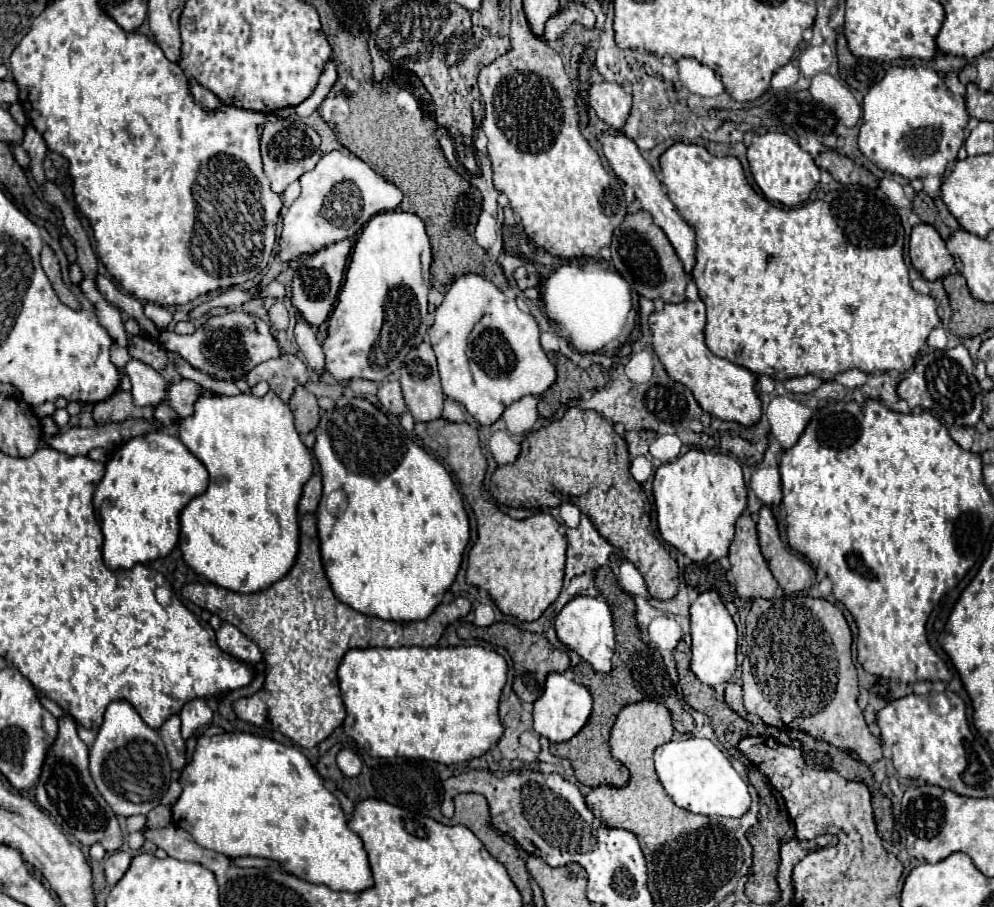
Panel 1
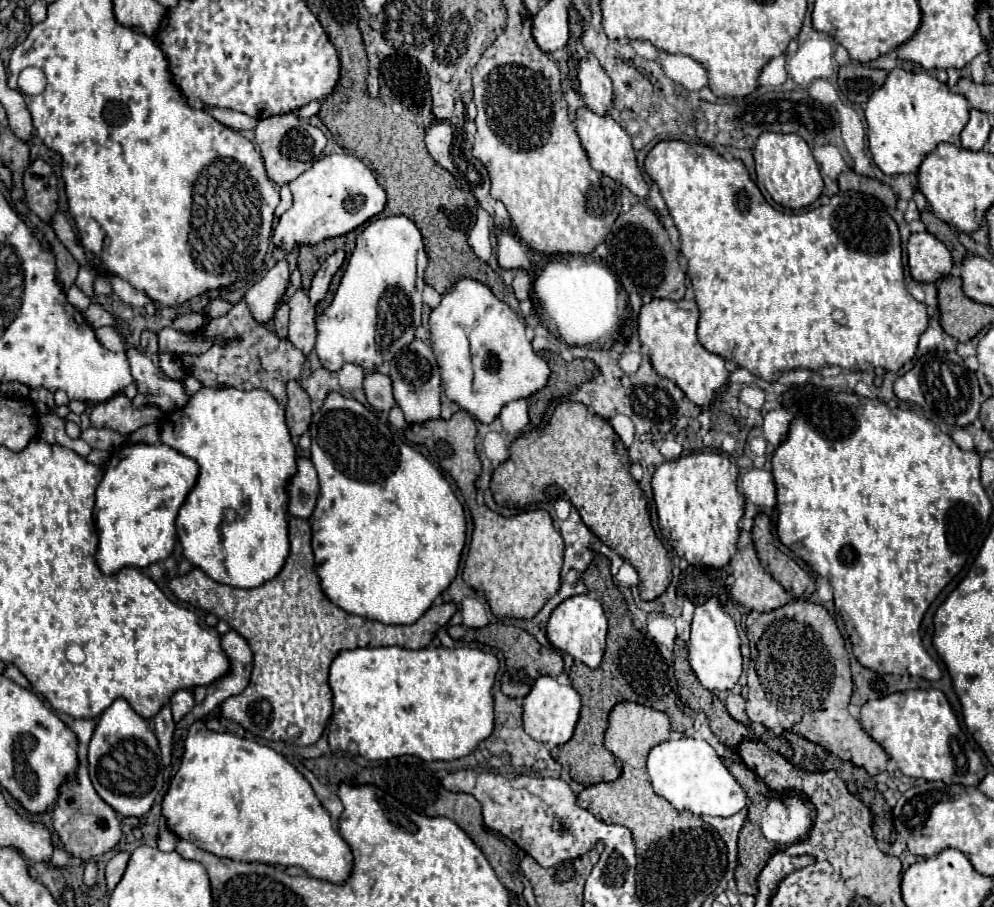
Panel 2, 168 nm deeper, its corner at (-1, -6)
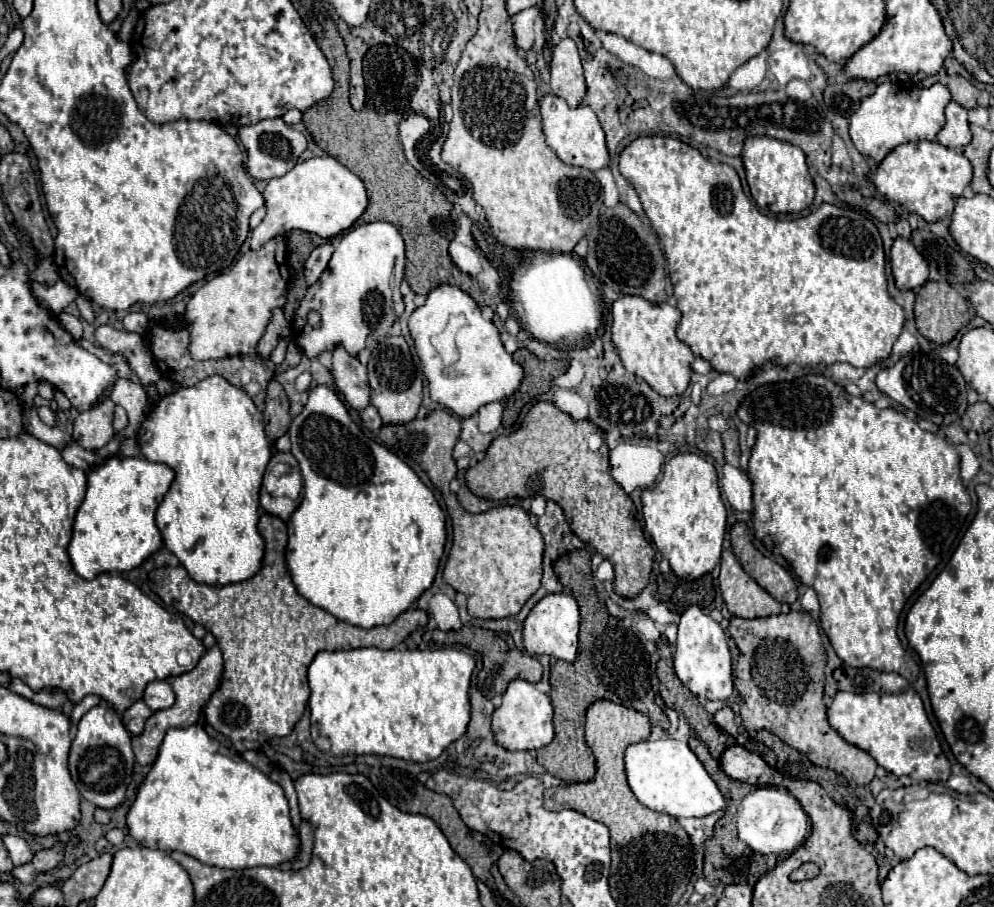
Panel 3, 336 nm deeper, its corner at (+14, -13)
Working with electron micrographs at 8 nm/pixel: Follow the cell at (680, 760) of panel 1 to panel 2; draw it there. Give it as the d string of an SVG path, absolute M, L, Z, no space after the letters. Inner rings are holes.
M678 739L662 741L648 753L648 775L654 791L670 801L678 811L690 811L694 815L730 817L746 807L746 793L738 781L724 767L716 751L702 739Z

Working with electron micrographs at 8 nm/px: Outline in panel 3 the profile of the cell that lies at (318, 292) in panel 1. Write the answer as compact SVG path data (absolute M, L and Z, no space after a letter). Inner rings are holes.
M327 242L323 246L317 246L311 252L311 256L305 262L305 278L307 278L309 286L319 280L319 276L323 274L323 270L327 268L327 264L331 260L331 254L333 254L333 244L331 242Z

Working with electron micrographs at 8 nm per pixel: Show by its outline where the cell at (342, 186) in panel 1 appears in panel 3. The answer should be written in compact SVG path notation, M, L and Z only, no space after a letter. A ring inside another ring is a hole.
M331 156L299 162L285 176L269 180L263 196L267 204L267 216L251 232L251 250L259 250L271 238L283 236L291 230L303 230L319 238L333 238L349 230L367 208L367 194L359 176Z

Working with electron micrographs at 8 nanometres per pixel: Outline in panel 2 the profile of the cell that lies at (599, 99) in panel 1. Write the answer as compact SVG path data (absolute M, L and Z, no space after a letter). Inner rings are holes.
M592 53L578 61L578 93L594 113L608 113L612 107L612 81Z

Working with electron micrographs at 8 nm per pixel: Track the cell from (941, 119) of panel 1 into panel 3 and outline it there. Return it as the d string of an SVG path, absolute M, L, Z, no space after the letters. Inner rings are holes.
M883 82L877 86L875 94L865 98L857 112L851 116L851 140L865 160L879 164L889 152L893 152L893 148L905 142L935 142L937 132L945 126L945 106L949 102L951 94L943 84L919 88L911 82Z

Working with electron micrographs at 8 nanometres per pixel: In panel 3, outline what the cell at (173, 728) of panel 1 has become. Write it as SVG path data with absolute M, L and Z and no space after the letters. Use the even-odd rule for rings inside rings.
M137 700L131 708L127 708L121 714L121 718L123 718L123 724L131 736L141 736L141 732L145 732L145 722L149 720L151 714L153 712L149 710L149 706L143 700Z

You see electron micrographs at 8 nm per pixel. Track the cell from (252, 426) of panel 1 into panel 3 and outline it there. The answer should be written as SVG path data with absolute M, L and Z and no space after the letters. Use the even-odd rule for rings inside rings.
M209 376L201 382L197 382L195 386L189 386L189 388L179 388L177 392L169 394L169 396L163 396L159 398L159 402L153 406L153 410L149 412L149 416L143 420L141 424L141 430L137 434L137 440L139 440L139 446L141 446L141 452L147 460L151 462L161 462L161 464L167 464L169 468L175 470L175 480L169 488L169 492L165 494L163 502L159 504L157 508L157 514L155 514L155 520L157 520L157 528L163 536L163 542L167 546L169 552L173 552L181 566L189 572L189 576L195 580L195 582L201 582L201 584L213 584L213 586L221 586L221 584L235 584L235 582L241 582L241 580L249 580L253 578L259 570L261 570L261 556L265 552L265 542L257 530L257 524L259 524L259 490L261 490L261 478L263 478L263 472L271 460L271 446L267 442L267 436L265 436L265 426L263 426L263 414L255 408L253 400L241 390L241 388L235 388L233 384L229 384L223 376Z

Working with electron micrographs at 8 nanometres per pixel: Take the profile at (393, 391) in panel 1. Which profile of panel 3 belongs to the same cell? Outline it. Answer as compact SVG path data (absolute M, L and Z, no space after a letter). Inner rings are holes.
M341 346L333 350L333 370L331 370L339 392L345 396L347 404L355 410L365 410L369 406L369 380L367 368L355 356L349 356Z

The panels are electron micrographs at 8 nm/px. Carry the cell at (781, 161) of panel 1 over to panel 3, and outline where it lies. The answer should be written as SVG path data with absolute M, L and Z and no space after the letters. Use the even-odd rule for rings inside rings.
M759 136L759 138L749 138L745 142L741 156L743 156L743 166L751 196L755 198L761 210L773 216L793 214L805 210L813 202L815 186L813 186L813 178L809 176L805 154L801 148L777 138Z

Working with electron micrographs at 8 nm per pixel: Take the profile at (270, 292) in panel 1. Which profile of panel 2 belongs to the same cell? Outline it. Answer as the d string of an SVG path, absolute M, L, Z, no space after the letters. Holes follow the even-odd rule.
M298 291L287 302L290 308L288 341L304 355L308 355L314 349L314 341L316 341L316 327L314 327L316 309L307 297L304 291Z

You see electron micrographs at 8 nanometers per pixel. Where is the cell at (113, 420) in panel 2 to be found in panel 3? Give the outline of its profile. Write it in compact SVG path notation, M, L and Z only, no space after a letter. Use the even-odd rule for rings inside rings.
M107 398L91 410L81 412L73 424L73 438L85 450L103 448L113 436L113 408L115 404Z

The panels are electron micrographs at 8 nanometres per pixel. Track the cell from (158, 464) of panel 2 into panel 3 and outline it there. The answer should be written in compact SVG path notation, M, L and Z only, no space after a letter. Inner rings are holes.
M119 454L87 474L87 494L77 510L73 538L67 548L73 568L81 578L93 580L103 572L129 572L161 548L155 512L165 492L169 492L173 478L173 470L167 464Z

